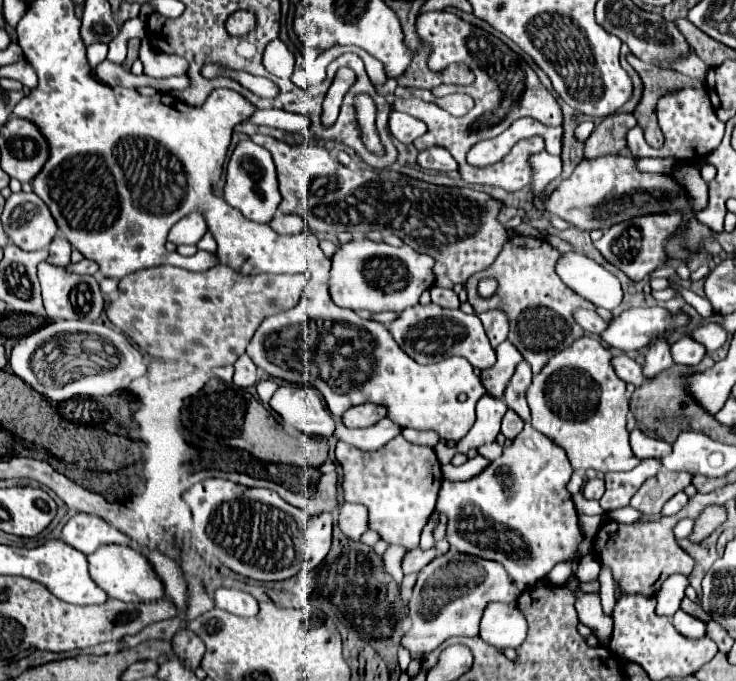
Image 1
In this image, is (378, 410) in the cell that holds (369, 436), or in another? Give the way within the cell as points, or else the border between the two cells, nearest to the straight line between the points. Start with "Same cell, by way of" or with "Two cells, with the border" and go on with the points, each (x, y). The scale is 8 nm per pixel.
Two cells, with the border (341, 419), (343, 421), (343, 424), (347, 425), (348, 427), (364, 428), (376, 425), (378, 421), (387, 418)

